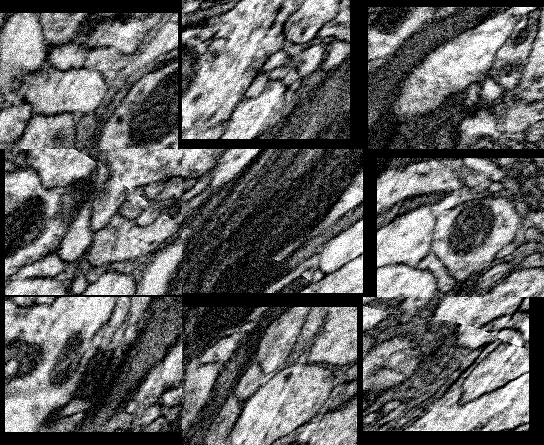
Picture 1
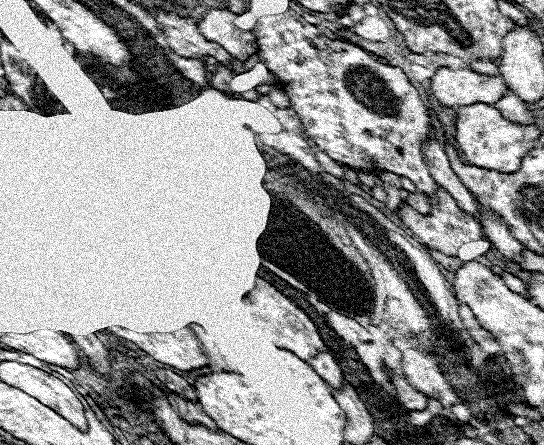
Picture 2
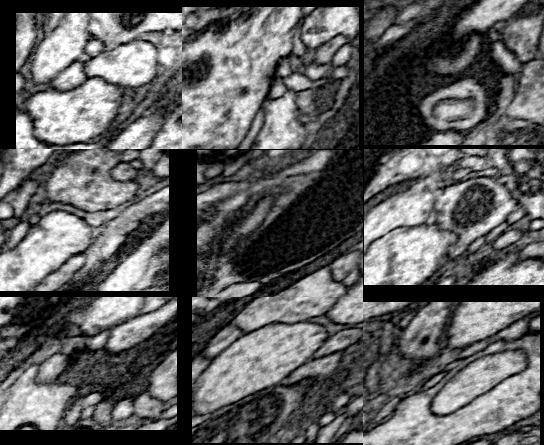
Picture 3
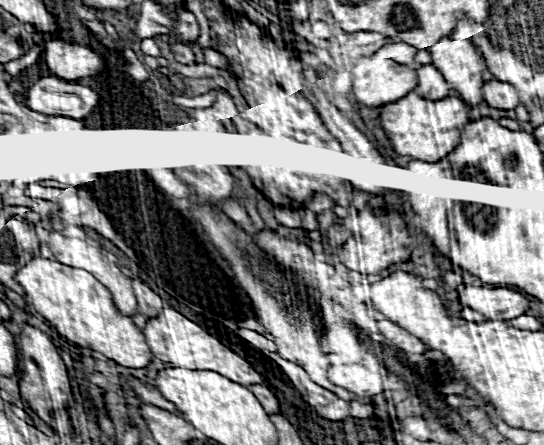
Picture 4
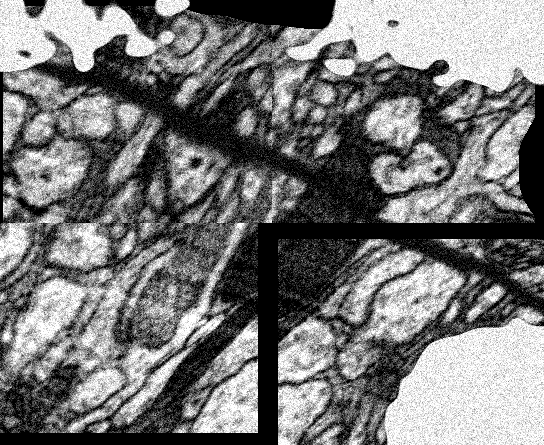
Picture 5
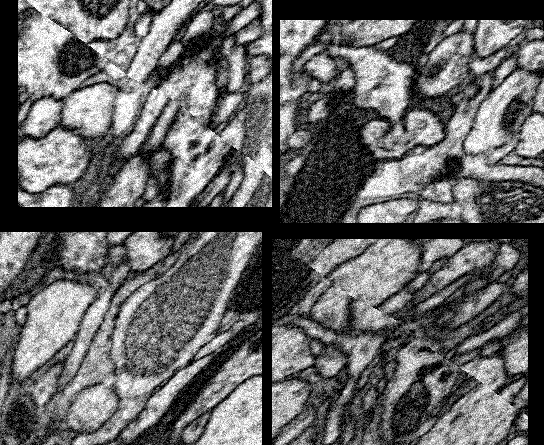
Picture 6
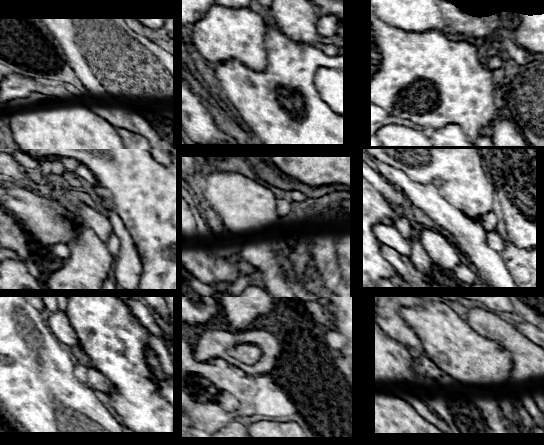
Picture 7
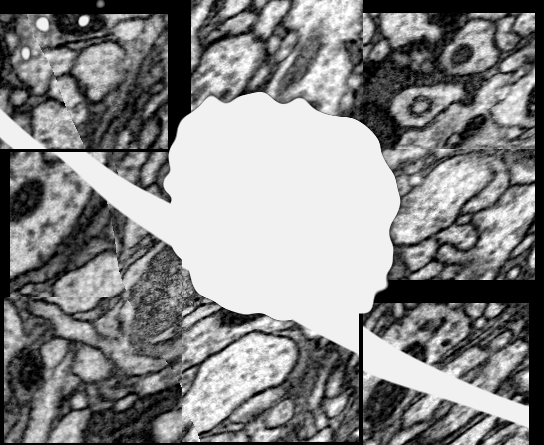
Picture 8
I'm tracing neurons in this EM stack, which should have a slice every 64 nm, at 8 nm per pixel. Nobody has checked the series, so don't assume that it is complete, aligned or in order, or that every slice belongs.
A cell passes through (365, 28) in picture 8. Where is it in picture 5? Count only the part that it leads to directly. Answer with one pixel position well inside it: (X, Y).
(326, 94)

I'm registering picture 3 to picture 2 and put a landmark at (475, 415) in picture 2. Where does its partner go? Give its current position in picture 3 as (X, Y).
(58, 344)

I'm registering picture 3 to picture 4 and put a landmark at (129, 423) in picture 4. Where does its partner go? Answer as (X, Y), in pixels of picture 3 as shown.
(344, 377)

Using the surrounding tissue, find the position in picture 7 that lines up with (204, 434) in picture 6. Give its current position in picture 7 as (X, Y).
(125, 147)

